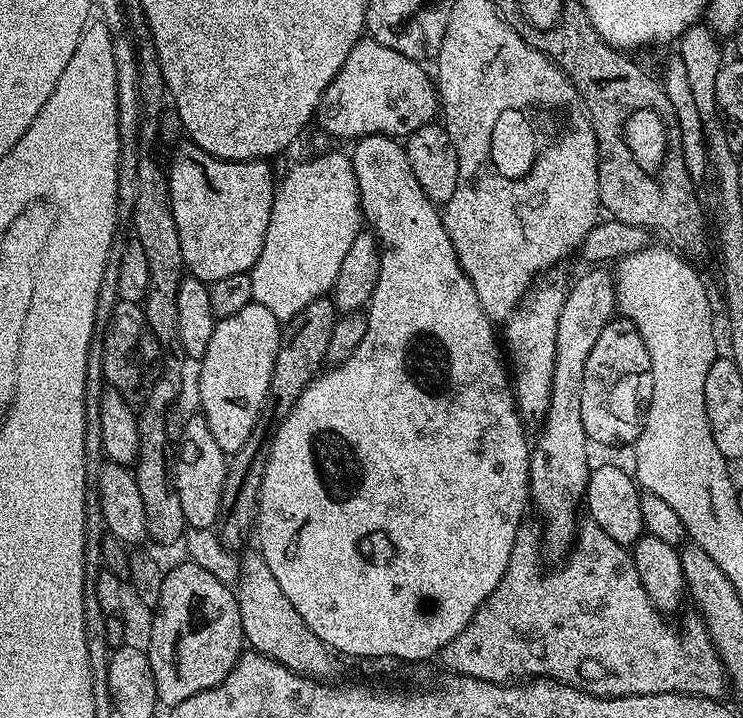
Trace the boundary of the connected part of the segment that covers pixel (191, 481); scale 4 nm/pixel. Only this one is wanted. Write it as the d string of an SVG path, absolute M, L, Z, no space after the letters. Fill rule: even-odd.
M202 414L189 415L185 429L174 452L174 479L178 490L178 502L182 502L184 523L189 529L212 528L220 513L222 490L226 482L229 457L218 446L210 426Z

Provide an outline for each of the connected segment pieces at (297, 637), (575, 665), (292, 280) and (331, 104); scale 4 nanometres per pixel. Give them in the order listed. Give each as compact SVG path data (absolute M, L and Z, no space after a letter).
M259 550L247 552L243 553L240 561L240 579L235 589L247 647L286 666L291 672L313 678L328 678L336 668L337 657L332 649L323 644L318 634L306 626L306 622L302 622L302 614L294 610L290 598L282 594L274 574L270 574L270 566L266 566L264 555Z
M531 519L521 520L518 526L514 550L510 550L510 562L506 574L502 574L502 582L494 586L490 598L478 606L474 618L466 622L462 632L440 651L439 663L444 663L449 673L491 684L507 684L521 678L547 678L571 684L591 696L683 692L686 696L723 697L726 692L724 664L703 619L696 614L686 617L679 636L675 626L664 621L667 619L650 602L646 590L642 590L632 553L625 545L614 542L602 526L581 523L574 547L563 557L564 565L544 572L540 561L542 528Z
M347 151L324 152L321 156L314 157L313 160L304 160L301 164L293 163L289 167L288 173L276 185L274 206L270 210L270 226L266 226L266 242L262 242L262 254L258 254L258 262L252 267L250 273L253 301L266 306L266 310L270 310L280 323L288 323L302 310L306 310L306 306L309 306L316 299L327 297L331 293L334 282L338 278L338 270L342 270L342 258L346 258L354 238L358 238L360 231L362 231L362 213L360 210L360 195L358 194L358 178L354 174L351 155Z
M362 38L346 54L342 70L334 74L316 108L315 123L332 136L355 142L362 136L407 138L412 132L433 123L438 116L438 93L433 77L419 60L406 58L390 46Z

